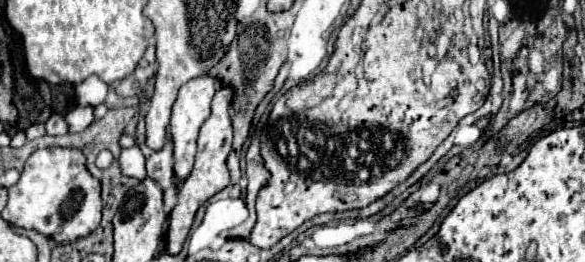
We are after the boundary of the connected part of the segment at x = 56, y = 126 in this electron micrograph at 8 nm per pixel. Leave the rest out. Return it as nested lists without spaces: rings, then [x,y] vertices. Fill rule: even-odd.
[[[53,113],[49,117],[49,121],[45,123],[45,127],[47,127],[49,135],[67,135],[69,133],[69,125],[67,125],[65,117],[59,115],[59,113]]]

